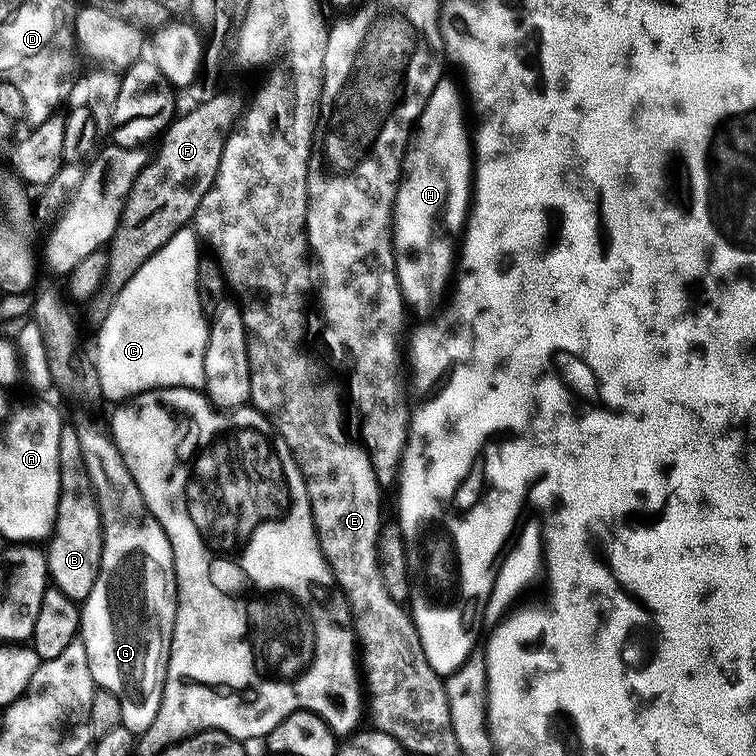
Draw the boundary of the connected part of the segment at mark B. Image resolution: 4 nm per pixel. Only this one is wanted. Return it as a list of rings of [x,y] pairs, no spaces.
[[[65,426],[58,438],[58,466],[60,467],[60,497],[56,507],[56,524],[46,544],[48,575],[51,583],[71,600],[82,602],[94,590],[98,578],[104,527],[100,521],[100,507],[96,491],[92,489],[86,470],[82,442],[75,427]]]

